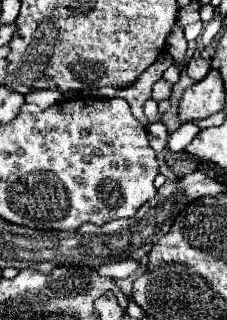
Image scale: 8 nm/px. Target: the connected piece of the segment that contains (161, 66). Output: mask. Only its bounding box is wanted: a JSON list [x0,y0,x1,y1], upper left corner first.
[93,54,173,126]

